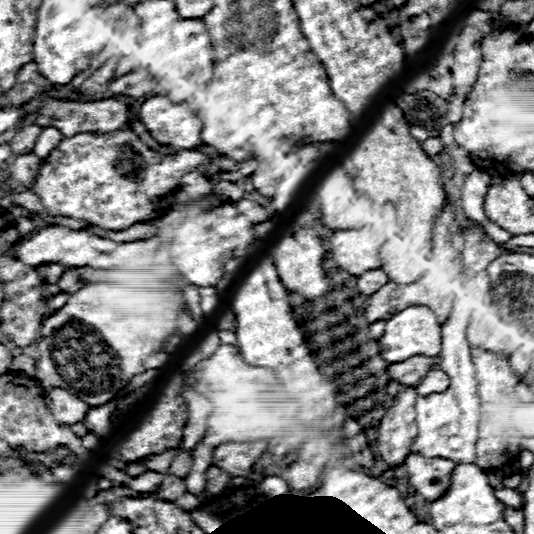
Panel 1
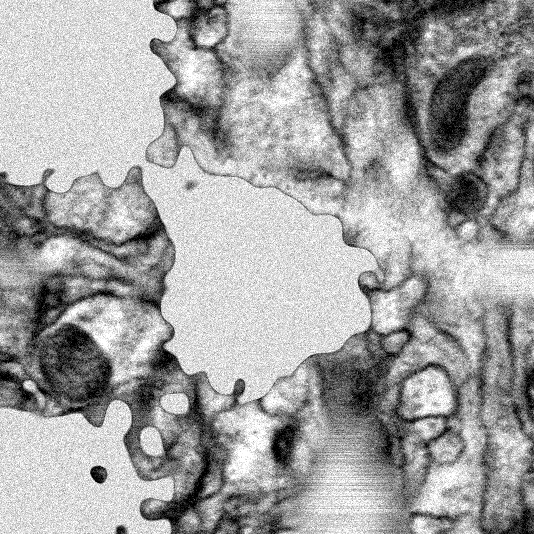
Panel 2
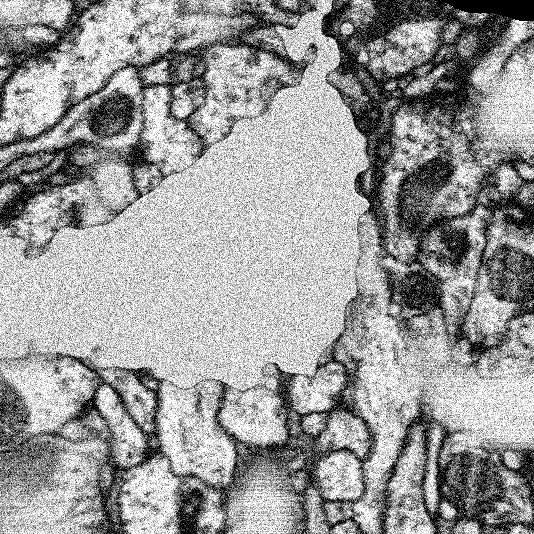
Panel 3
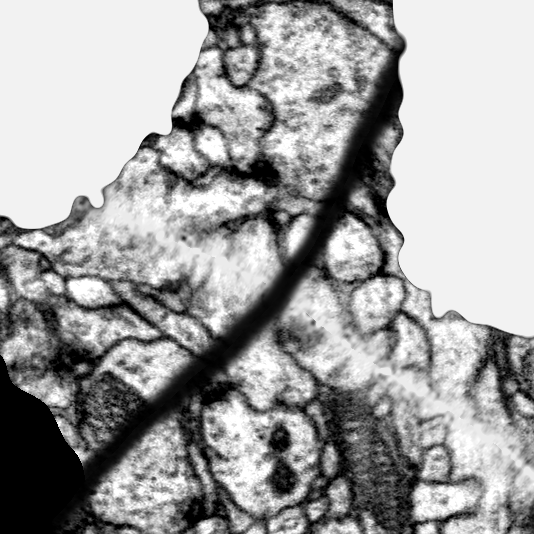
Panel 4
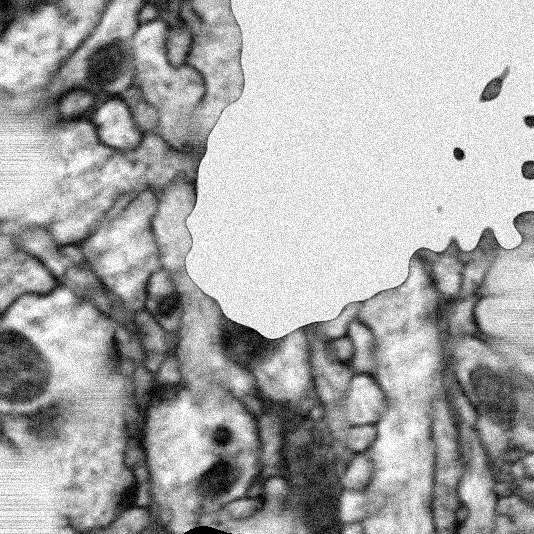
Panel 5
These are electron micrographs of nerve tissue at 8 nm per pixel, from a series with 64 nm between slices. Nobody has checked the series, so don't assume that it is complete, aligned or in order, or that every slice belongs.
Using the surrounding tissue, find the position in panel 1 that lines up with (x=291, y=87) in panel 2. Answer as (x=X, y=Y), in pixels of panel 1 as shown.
(x=288, y=56)

